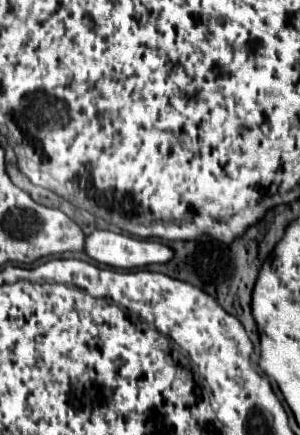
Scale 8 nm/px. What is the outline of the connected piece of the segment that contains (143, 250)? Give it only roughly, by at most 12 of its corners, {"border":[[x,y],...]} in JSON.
{"border":[[95,229],[85,253],[117,269],[167,263],[163,243]]}

